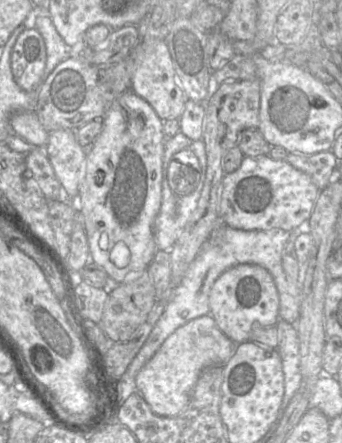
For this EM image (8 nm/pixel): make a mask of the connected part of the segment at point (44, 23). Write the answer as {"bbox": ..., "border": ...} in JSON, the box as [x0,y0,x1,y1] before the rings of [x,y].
{"bbox":[35,16,70,79],"border":[[[37,16],[35,28],[42,35],[46,47],[45,79],[59,63],[70,55],[70,47],[58,33],[49,16]]]}

